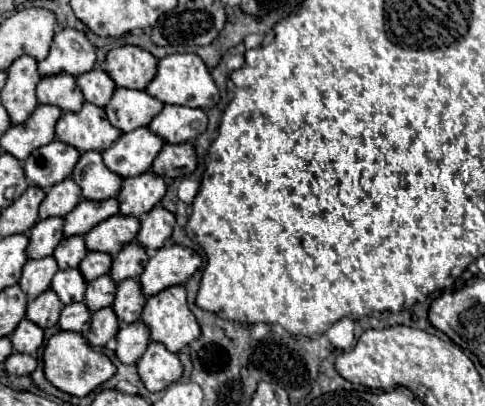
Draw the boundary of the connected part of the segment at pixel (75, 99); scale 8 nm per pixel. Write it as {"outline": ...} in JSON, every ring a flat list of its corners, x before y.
{"outline":[[59,74,59,76,47,76,41,78,37,84,37,100,39,104,51,104,61,108,63,112,81,110,83,106,83,94,75,84,75,76,71,74]]}

